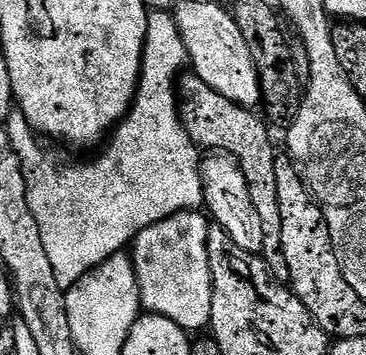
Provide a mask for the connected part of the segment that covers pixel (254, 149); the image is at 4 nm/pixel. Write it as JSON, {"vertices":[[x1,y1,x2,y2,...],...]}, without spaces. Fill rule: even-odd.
{"vertices":[[184,74,177,81,179,117,189,138,200,150,231,157,239,163,241,174,249,186,249,198,253,198,253,210,261,218,263,235,262,257,272,276,280,282,289,281,289,266,285,266,285,254,281,250,281,206,277,202,277,151,271,145,271,136,263,120,252,109,243,108,237,102,229,102,225,94,217,94,213,86,205,86,194,74]]}

